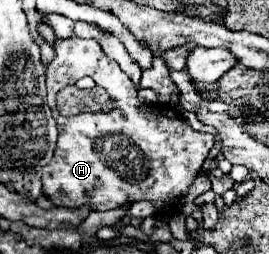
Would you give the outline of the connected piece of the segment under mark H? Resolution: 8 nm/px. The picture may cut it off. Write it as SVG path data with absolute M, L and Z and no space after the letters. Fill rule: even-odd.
M55 36L55 60L47 66L45 72L47 72L47 100L49 100L49 108L53 110L53 118L55 118L57 128L59 128L59 140L57 140L57 150L55 150L53 160L43 168L43 178L41 178L41 180L43 180L43 194L45 194L55 206L81 208L82 205L87 204L91 210L113 210L113 208L119 208L119 206L123 206L123 204L133 204L133 202L139 202L139 200L149 200L149 202L153 202L153 204L159 208L157 214L161 214L165 202L177 204L177 202L181 202L181 200L187 196L189 186L191 186L193 180L197 178L199 168L203 166L203 162L205 162L207 156L209 156L209 150L213 148L215 138L213 138L211 134L195 132L195 130L183 120L183 116L181 116L175 108L171 108L171 106L167 106L167 104L143 104L143 102L139 102L139 100L137 100L137 88L135 88L135 84L129 80L129 76L119 68L119 64L117 64L115 60L111 60L111 58L105 56L105 52L101 50L101 46L99 46L97 40L81 40L81 38L77 38L77 36L69 36L69 38L57 38L57 36ZM83 76L91 76L91 78L95 80L95 84L103 86L103 88L109 92L109 96L111 96L113 102L117 104L117 108L115 108L113 112L105 112L105 114L79 114L79 116L71 116L71 118L65 118L65 116L61 116L61 114L57 112L57 98L55 98L57 92L63 90L63 88L68 85L75 84L77 80L81 80Z

